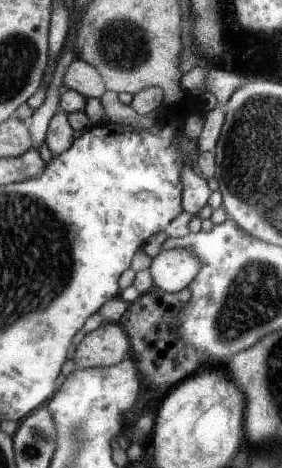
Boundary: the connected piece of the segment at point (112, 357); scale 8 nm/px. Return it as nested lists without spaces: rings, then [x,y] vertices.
[[[103,322],[82,338],[73,361],[77,369],[115,366],[131,354],[131,348],[130,336],[120,323]]]

